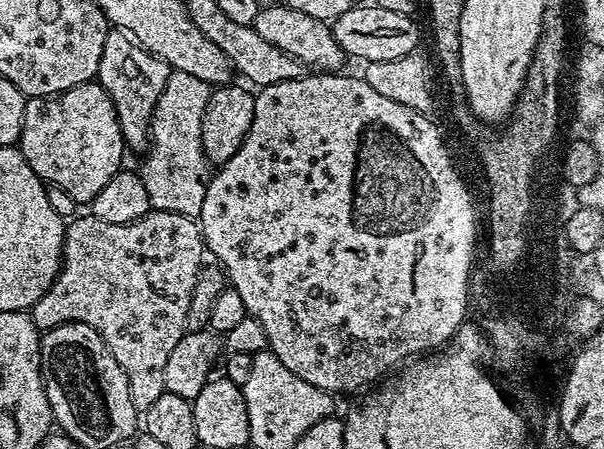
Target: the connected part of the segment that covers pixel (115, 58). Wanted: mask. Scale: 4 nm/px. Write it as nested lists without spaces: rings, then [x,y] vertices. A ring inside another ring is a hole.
[[[110,31],[106,35],[106,47],[102,47],[102,63],[96,77],[114,103],[118,127],[129,150],[147,150],[154,107],[158,103],[158,95],[162,95],[162,87],[166,87],[169,72],[166,62],[137,45],[127,33]]]

